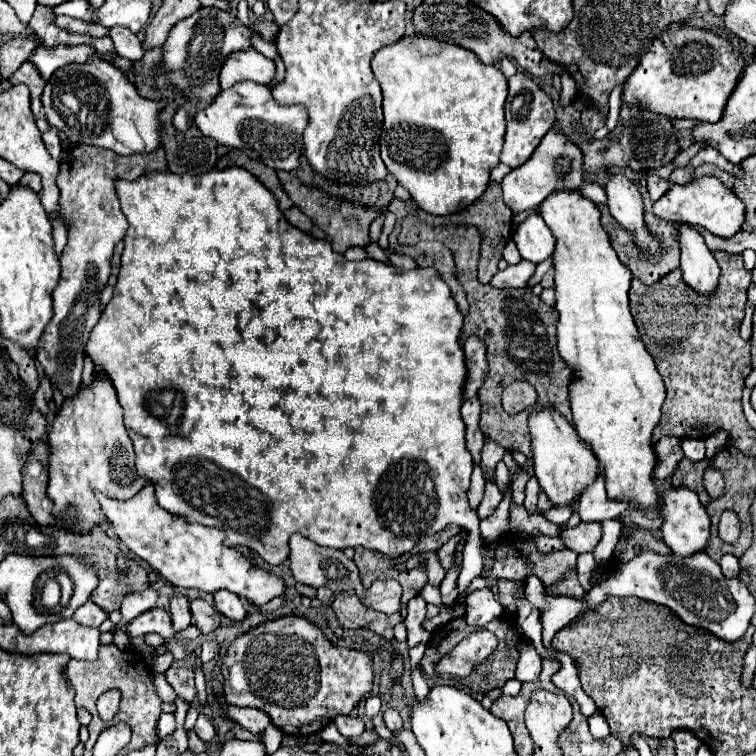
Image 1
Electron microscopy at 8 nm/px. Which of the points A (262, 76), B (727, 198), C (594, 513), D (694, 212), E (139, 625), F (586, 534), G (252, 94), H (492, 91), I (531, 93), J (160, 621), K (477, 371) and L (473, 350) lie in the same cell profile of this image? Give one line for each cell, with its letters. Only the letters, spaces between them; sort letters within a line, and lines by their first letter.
A
B D
C
E J
F
G
H
I
K L

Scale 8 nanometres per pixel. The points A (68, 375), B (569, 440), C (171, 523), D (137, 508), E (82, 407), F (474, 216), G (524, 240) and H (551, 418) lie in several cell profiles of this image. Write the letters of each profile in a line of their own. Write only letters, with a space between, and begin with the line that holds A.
A
B H
C D
E
F
G

